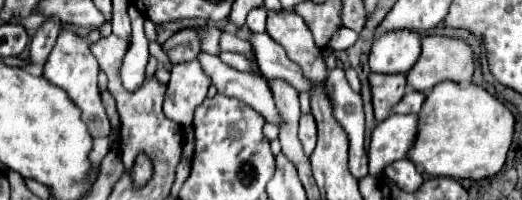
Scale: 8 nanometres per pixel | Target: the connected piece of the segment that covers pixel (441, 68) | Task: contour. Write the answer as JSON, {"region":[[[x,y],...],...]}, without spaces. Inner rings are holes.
{"region":[[[426,36],[422,38],[422,54],[412,66],[412,70],[406,74],[408,86],[416,92],[430,92],[438,82],[452,80],[458,84],[468,84],[474,74],[474,60],[472,60],[472,48],[458,40],[458,38],[446,38],[446,36]]]}

